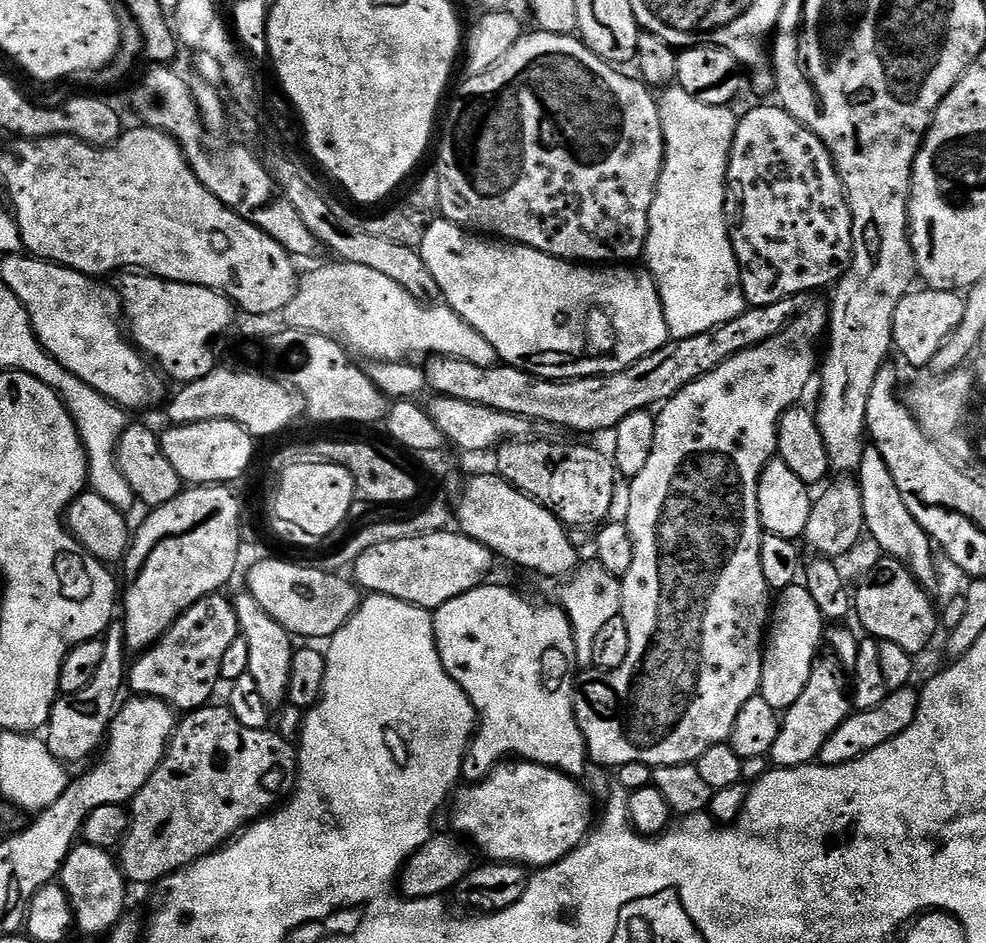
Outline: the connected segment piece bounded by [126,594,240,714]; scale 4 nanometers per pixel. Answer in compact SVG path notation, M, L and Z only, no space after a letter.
M213 594L202 598L194 602L194 606L190 606L173 622L168 633L157 644L139 653L133 664L131 661L126 672L127 687L133 688L131 691L137 696L149 696L155 700L161 700L184 714L205 707L211 701L208 699L216 692L216 684L221 683L222 657L226 654L228 647L234 643L234 638L239 635L240 627L236 617L235 603L231 599L227 600L224 594Z

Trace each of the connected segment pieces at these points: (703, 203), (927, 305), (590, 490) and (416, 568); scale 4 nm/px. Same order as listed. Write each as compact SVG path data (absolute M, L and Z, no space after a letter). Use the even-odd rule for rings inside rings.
M679 86L669 87L658 103L664 135L664 169L650 206L646 261L647 271L660 291L668 335L681 340L706 334L738 318L746 307L740 288L740 263L728 237L724 210L728 159L738 116L731 107L698 102Z
M925 287L924 292L909 291L903 296L894 310L892 318L892 342L895 355L900 355L908 364L916 368L927 369L932 363L934 354L958 330L964 321L965 297L960 292L947 292Z
M526 439L505 442L495 449L495 471L518 491L534 498L569 529L603 525L612 512L618 473L613 461L584 444L559 444L556 440Z
M445 530L398 542L382 542L382 546L370 546L370 550L366 550L366 554L359 556L355 564L351 565L350 572L353 572L351 575L355 583L365 593L398 598L402 602L413 604L415 608L435 610L450 602L450 598L458 598L485 583L489 579L488 571L492 568L492 560L494 561L494 553L486 546L474 542L459 531Z

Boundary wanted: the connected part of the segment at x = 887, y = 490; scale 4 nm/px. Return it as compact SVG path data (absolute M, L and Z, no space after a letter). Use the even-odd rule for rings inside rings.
M875 446L865 447L858 469L858 483L867 535L872 535L873 542L884 551L881 553L885 557L905 564L920 584L927 586L936 576L936 560L932 557L934 545L922 530L922 526L914 522L910 510L906 510L906 502L902 502L902 494L898 494L898 486L894 486L894 478Z

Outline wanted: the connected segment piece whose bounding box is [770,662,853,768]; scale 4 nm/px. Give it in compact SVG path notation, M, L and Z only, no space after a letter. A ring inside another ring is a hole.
M823 662L813 664L806 690L802 690L798 702L783 713L778 742L774 742L770 753L771 763L778 768L800 768L813 763L819 757L822 746L826 746L826 738L842 726L852 711L850 676L845 665L843 668L840 664L832 664L827 668Z

